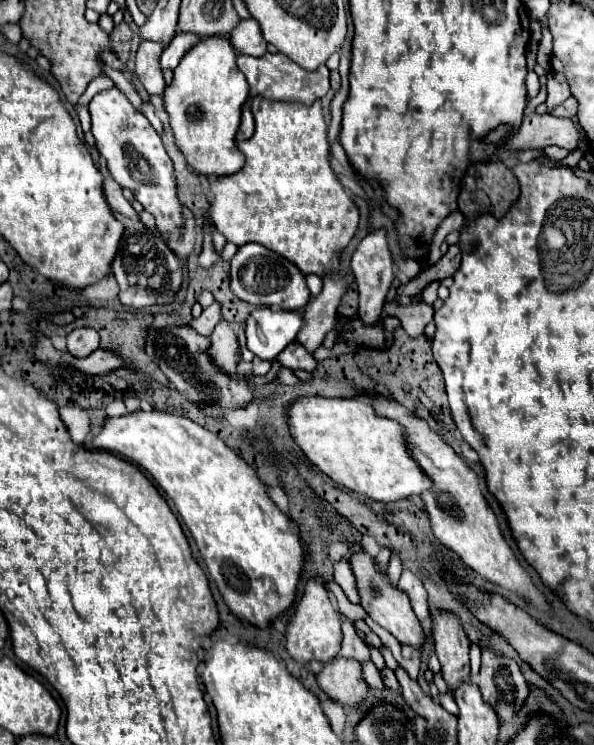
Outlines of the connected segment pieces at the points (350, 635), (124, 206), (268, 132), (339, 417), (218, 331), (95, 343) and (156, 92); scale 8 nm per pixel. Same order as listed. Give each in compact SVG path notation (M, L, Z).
M340 616L340 622L342 622L342 650L340 650L340 654L346 658L354 658L358 662L368 660L370 658L368 648L364 644L364 640L358 638L352 622L346 616Z
M110 177L104 182L103 187L106 200L113 211L117 211L125 216L128 214L129 218L131 217L140 221L137 212L131 206L130 202L124 198L122 188L118 183Z
M254 96L252 114L256 120L256 132L250 140L238 142L240 152L246 156L244 168L236 174L210 180L210 220L216 230L236 246L260 242L280 256L296 262L304 274L324 276L328 270L338 268L340 252L352 240L360 214L328 164L328 140L322 106L320 102L306 106L302 102L276 102Z
M298 398L288 410L288 426L308 460L340 486L372 500L398 502L422 496L434 486L430 476L416 464L412 452L408 452L408 434L400 422L378 416L360 398Z
M220 320L208 338L210 338L208 356L214 362L214 366L228 376L236 376L240 348L232 324L228 320Z
M76 328L68 334L68 352L76 358L86 358L100 348L100 336L94 328Z
M140 44L138 52L136 52L136 78L142 82L142 86L146 88L146 92L150 96L164 96L164 78L162 78L162 70L160 70L160 44Z

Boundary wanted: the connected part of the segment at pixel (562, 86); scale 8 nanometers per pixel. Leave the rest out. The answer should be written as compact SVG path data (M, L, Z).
M554 72L548 76L548 108L554 108L558 104L562 104L566 98L570 96L570 86L568 80L562 72Z

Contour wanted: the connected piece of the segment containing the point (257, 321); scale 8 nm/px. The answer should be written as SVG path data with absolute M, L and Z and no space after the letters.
M260 308L246 318L246 346L258 358L272 362L304 326L304 314Z

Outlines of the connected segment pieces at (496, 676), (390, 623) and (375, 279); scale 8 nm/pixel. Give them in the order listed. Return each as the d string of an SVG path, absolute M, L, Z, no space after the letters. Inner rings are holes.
M482 650L482 668L476 678L482 698L492 704L500 720L512 720L528 696L528 684L520 672L518 662L494 652Z
M352 552L348 562L350 562L352 574L356 578L356 588L358 588L358 594L360 594L360 604L370 614L370 618L376 620L388 632L392 632L398 638L398 642L410 644L414 648L420 646L422 640L424 640L424 634L422 634L422 626L420 626L412 606L410 606L408 594L388 580L388 572L380 570L376 558L370 556L368 552Z
M374 230L370 232L358 246L358 250L352 254L352 272L356 274L356 284L358 284L358 294L360 294L360 306L358 306L358 318L364 320L366 324L376 324L380 320L380 312L386 300L386 294L390 290L390 284L394 280L394 270L392 270L392 252L388 248L386 240L386 230Z

